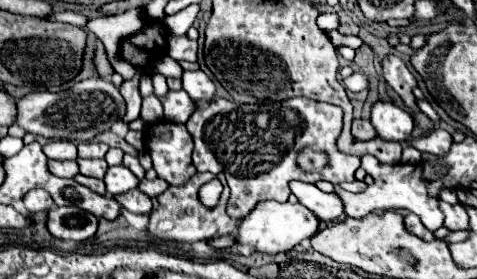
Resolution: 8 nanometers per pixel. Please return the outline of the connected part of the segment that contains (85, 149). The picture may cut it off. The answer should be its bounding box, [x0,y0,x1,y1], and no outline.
[78,142,108,158]

